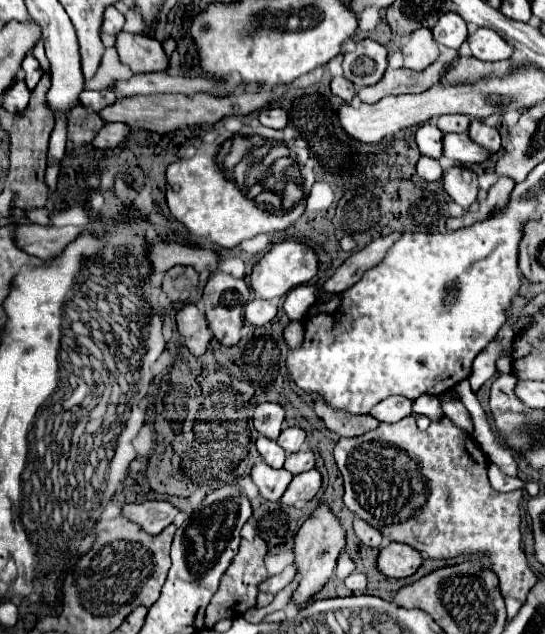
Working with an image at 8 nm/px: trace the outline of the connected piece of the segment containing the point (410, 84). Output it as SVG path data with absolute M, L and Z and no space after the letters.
M433 63L421 73L411 71L411 69L387 69L385 77L377 81L377 85L371 87L361 87L359 89L359 99L363 103L377 103L381 97L387 95L401 95L401 93L421 93L435 85L441 79L441 73L449 67L449 63Z

